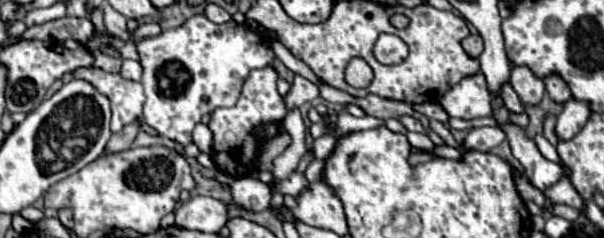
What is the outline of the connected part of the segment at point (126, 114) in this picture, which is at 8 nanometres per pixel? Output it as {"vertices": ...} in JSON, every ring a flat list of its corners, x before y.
{"vertices":[[78,68,74,70,74,76,92,82,98,92,110,98,112,132,120,132,124,122,138,120,138,116,142,116,144,90,140,82,124,80,120,74,108,74,98,68]]}

